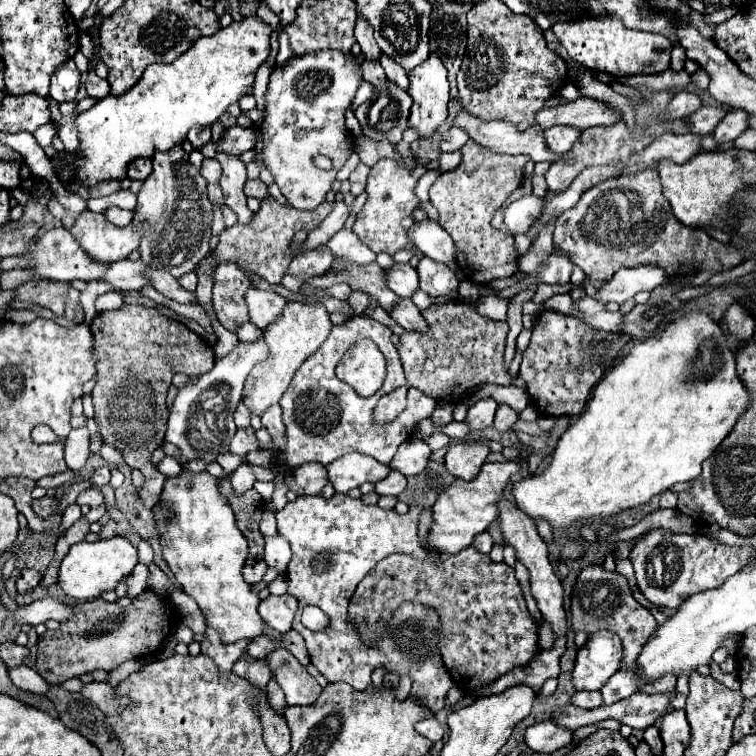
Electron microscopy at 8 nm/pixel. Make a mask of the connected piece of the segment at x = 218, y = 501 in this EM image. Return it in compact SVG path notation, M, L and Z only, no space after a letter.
M182 469L182 473L180 473L178 477L168 477L168 479L166 479L164 489L162 489L162 495L160 495L160 501L158 501L158 505L168 507L174 515L172 515L170 519L166 519L166 521L158 521L158 519L154 517L154 521L156 521L156 531L158 531L158 533L156 533L156 537L158 537L160 545L162 545L164 559L166 559L166 563L168 563L170 571L174 573L176 581L182 585L184 593L188 593L188 595L190 595L190 597L198 603L198 607L202 609L202 613L204 613L204 617L206 617L206 623L208 623L210 627L218 629L218 631L222 633L222 641L224 641L224 643L234 643L234 641L240 641L240 639L254 639L254 637L262 635L262 633L264 633L264 621L262 621L262 617L258 615L258 603L260 603L260 597L258 597L258 595L252 591L252 587L250 587L250 585L242 579L242 567L244 567L244 561L246 561L246 555L248 555L246 537L244 537L244 535L236 529L234 513L232 513L232 509L230 509L230 505L228 505L226 497L222 497L222 493L218 493L218 485L220 485L220 479L212 477L210 473L190 473L190 471Z

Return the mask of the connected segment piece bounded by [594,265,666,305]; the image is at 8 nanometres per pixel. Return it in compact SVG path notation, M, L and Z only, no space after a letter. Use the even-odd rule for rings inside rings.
M642 265L634 269L618 269L618 273L606 281L594 295L594 299L608 303L626 303L640 291L652 291L666 281L666 271L656 265Z

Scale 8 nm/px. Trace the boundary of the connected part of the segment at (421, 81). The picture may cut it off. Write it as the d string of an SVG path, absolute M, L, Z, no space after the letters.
M430 53L430 57L422 65L418 65L416 69L412 69L408 73L408 79L410 79L408 93L414 99L412 109L410 109L410 117L408 117L408 125L412 129L416 129L420 137L430 137L442 125L442 121L446 121L446 117L448 117L446 67L444 67L444 63L440 61L440 57L436 53Z

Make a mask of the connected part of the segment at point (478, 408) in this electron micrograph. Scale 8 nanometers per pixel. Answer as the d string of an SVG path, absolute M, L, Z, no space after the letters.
M480 399L476 405L472 405L468 409L468 417L466 417L466 423L470 425L470 429L484 431L486 427L490 427L494 421L496 407L498 407L498 403L494 399Z

